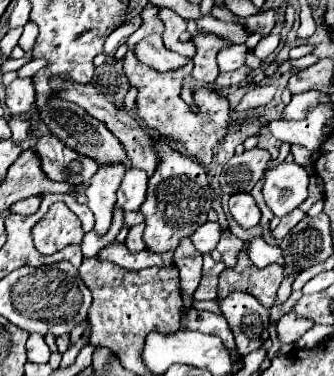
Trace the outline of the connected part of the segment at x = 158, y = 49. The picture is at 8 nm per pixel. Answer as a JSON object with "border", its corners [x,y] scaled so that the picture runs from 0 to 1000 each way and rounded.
{"border":[[[440,98],[434,109],[416,109],[410,120],[410,152],[416,162],[428,162],[434,173],[458,178],[476,194],[500,194],[500,189],[530,189],[542,178],[554,178],[572,157],[548,152],[524,136],[494,130],[488,104],[470,98]]]}

